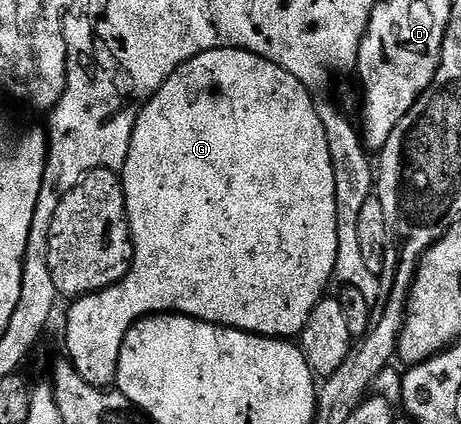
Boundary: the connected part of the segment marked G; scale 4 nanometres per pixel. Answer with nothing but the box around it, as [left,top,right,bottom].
[65,47,339,388]

